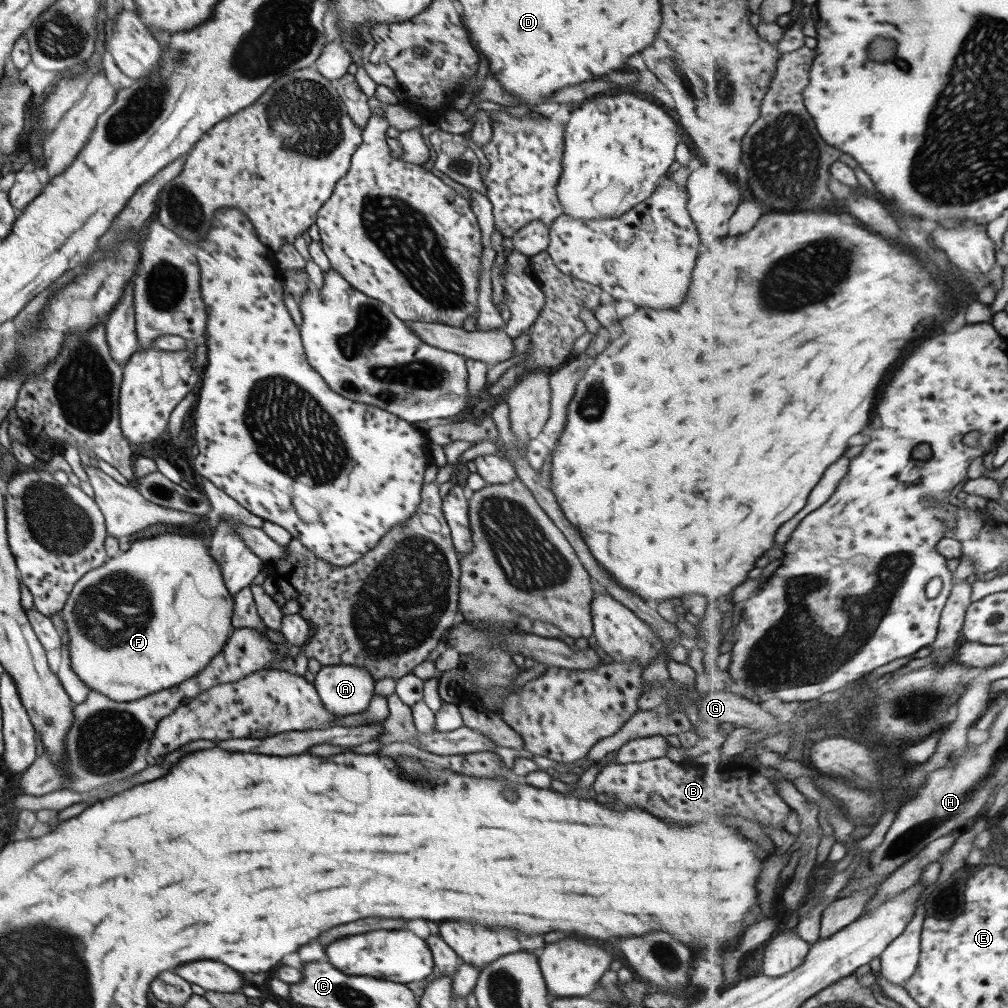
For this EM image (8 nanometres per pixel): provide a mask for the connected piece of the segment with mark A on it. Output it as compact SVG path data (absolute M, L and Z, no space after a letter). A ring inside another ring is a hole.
M335 665L321 667L311 683L313 690L317 691L323 710L336 717L357 714L367 709L373 694L373 680L371 674L355 665Z

